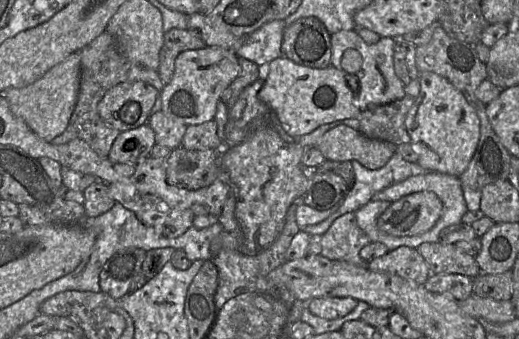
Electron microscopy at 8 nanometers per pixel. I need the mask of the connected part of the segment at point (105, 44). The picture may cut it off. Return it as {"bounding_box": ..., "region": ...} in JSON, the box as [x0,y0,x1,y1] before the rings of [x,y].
{"bounding_box":[51,31,164,158],"region":[[[104,31],[79,52],[81,58],[80,88],[77,102],[65,131],[51,143],[61,145],[73,139],[84,140],[100,157],[107,158],[113,142],[121,131],[106,124],[100,117],[97,106],[111,87],[126,81],[142,81],[161,91],[164,87],[156,70],[141,66],[126,58],[118,49],[113,36]]]}

